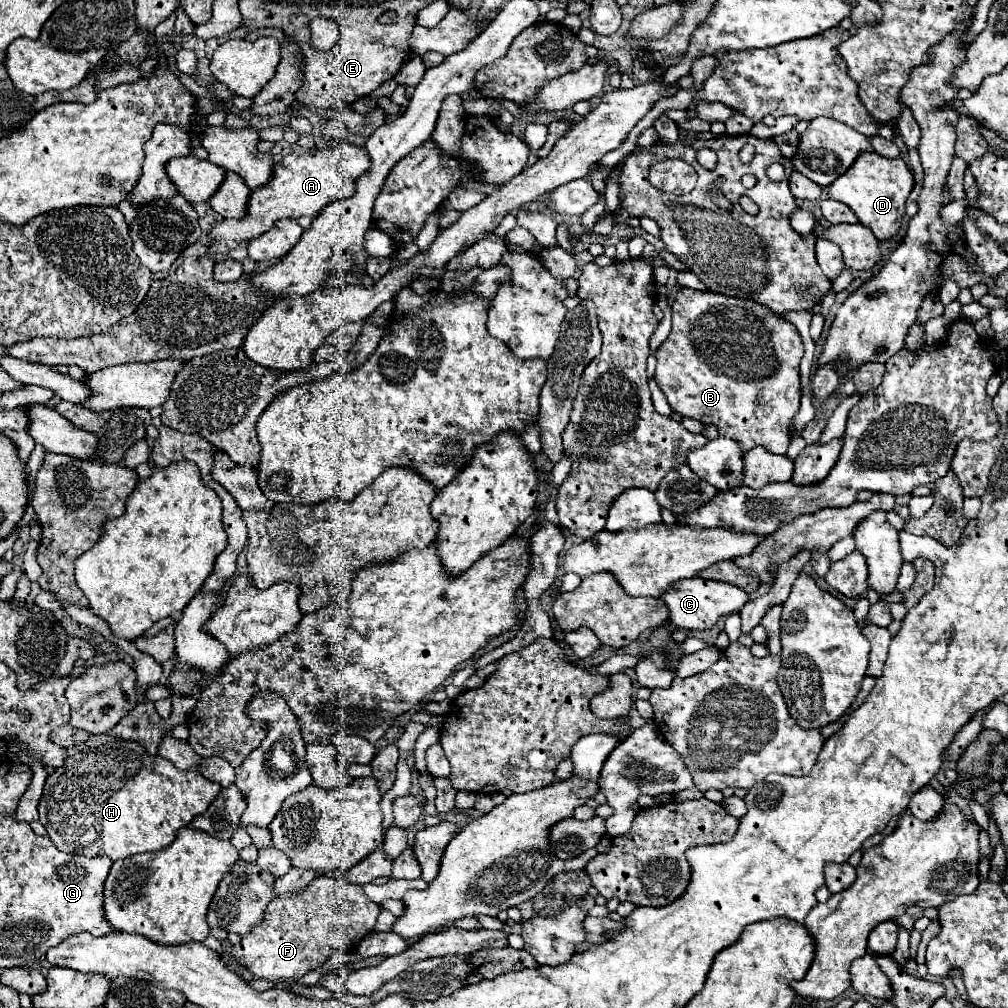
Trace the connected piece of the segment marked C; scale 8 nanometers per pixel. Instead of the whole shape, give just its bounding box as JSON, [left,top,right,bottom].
[661,577,749,629]

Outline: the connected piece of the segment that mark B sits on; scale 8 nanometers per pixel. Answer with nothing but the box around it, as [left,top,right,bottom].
[655,287,803,455]

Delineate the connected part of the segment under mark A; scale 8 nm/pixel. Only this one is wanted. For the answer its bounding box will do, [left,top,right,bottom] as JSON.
[211,141,371,253]

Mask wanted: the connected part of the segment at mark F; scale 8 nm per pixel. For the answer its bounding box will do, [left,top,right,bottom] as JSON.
[233,875,379,981]

